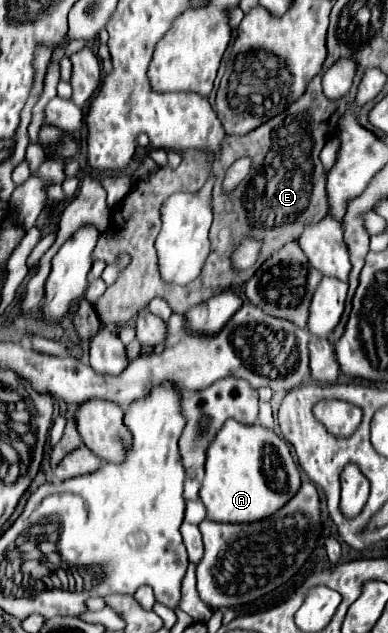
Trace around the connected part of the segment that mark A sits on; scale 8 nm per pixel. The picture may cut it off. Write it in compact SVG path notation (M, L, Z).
M230 419L208 449L206 477L200 497L210 521L254 523L258 519L268 519L282 509L294 493L298 493L300 485L300 471L284 439L280 439L272 429L260 425L246 427Z

